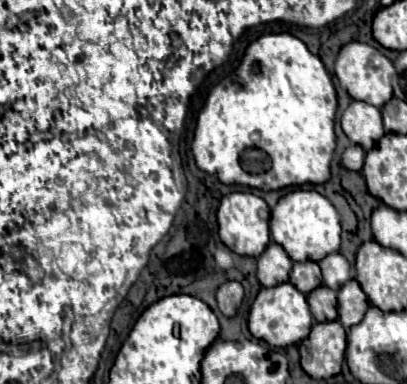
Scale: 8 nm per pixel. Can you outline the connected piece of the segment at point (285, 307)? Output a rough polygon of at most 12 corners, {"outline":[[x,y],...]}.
{"outline":[[290,282],[262,288],[250,334],[278,348],[302,342],[314,318]]}

